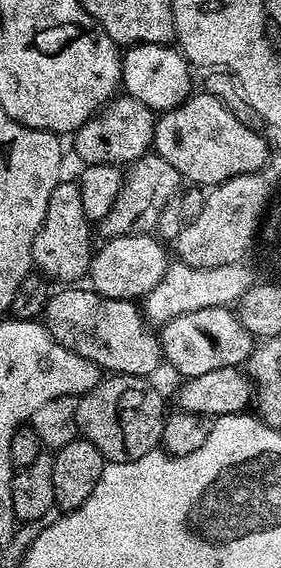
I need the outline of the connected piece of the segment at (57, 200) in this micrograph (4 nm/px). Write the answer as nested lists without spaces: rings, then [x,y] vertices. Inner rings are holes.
[[[63,180],[56,184],[56,188],[52,188],[52,196],[48,196],[48,212],[44,212],[44,224],[40,224],[40,232],[36,232],[36,240],[32,244],[32,266],[37,273],[45,276],[47,279],[53,280],[55,278],[56,281],[62,282],[58,284],[78,284],[78,282],[87,277],[90,272],[90,260],[92,257],[92,245],[90,246],[90,230],[92,234],[92,223],[89,222],[84,216],[84,207],[80,200],[80,188],[78,187],[77,181],[74,180]]]

